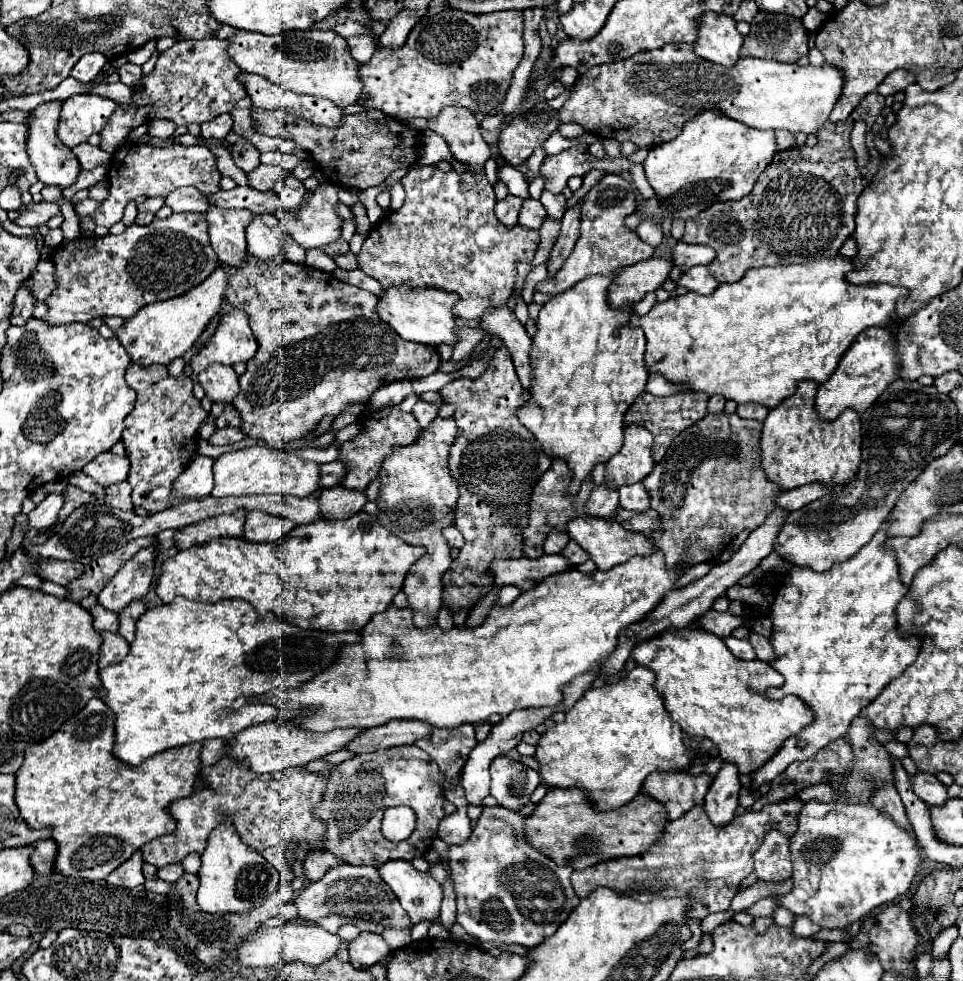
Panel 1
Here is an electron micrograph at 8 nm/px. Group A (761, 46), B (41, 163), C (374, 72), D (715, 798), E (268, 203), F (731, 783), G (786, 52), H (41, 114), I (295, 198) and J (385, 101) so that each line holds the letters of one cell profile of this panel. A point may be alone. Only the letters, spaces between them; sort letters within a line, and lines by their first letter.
A G
B H
C J
D F
E
I

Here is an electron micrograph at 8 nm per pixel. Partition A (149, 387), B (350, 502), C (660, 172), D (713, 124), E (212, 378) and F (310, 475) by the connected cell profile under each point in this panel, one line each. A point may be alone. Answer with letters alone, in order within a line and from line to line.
A
B
C D
E
F

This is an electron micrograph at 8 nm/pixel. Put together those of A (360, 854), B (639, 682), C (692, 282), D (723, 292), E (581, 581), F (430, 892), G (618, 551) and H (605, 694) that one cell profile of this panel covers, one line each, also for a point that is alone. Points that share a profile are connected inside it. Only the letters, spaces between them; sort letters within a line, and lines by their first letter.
A
B H
C
D
E
F
G

